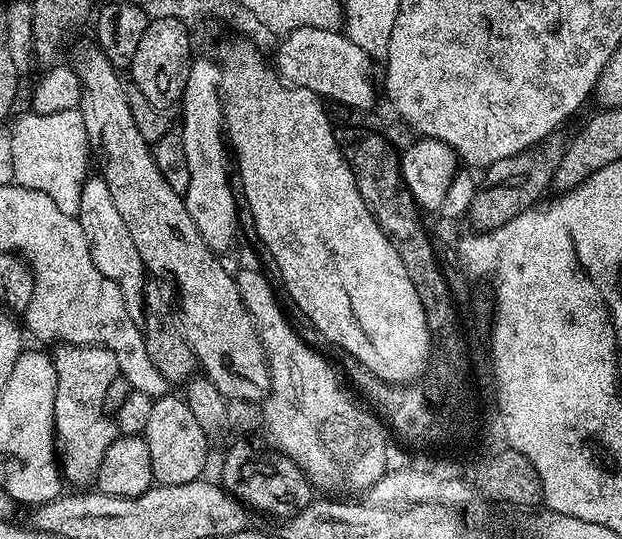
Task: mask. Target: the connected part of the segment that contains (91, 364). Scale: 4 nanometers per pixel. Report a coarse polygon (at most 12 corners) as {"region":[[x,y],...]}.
{"region":[[62,344],[54,432],[60,473],[86,488],[120,431],[104,346]]}

